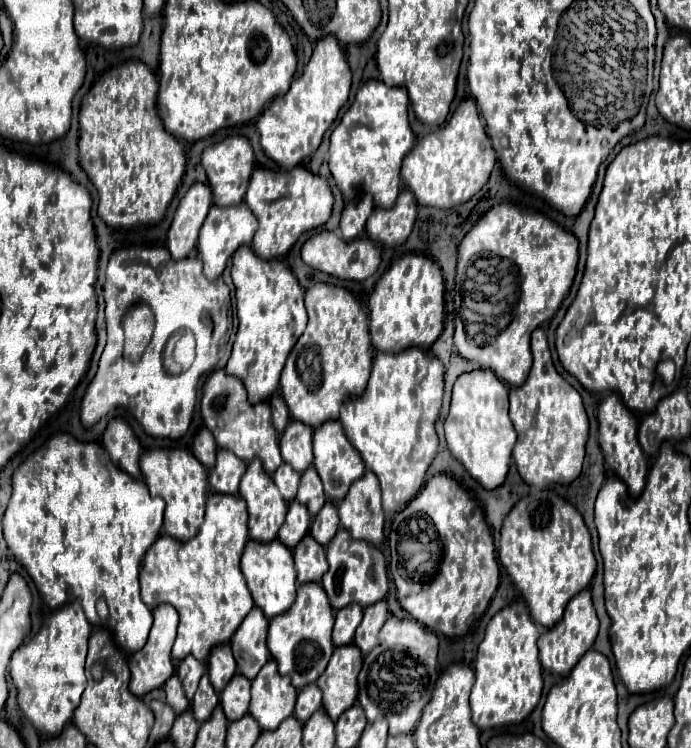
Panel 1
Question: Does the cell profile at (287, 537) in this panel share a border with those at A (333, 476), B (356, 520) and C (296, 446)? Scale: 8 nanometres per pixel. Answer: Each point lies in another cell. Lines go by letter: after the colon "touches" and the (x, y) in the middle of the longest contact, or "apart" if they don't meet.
A: apart
B: apart
C: apart

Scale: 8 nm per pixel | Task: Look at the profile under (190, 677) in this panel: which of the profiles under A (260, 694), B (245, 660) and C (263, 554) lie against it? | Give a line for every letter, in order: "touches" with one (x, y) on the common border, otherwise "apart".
A: apart
B: apart
C: apart

